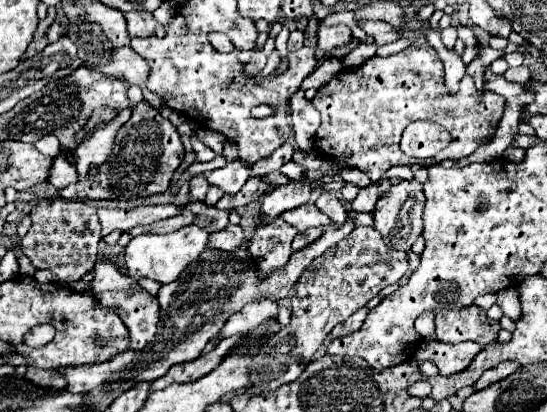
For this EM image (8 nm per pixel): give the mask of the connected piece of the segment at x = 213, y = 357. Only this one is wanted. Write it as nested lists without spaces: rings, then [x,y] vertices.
[[[243,335],[221,339],[221,343],[213,351],[209,351],[193,361],[187,361],[185,365],[173,365],[173,369],[169,369],[169,373],[165,377],[159,377],[151,383],[149,393],[157,391],[157,389],[165,389],[171,383],[191,383],[191,381],[197,381],[199,377],[211,373],[221,363],[221,357],[225,357],[225,353],[229,353],[229,349],[233,349],[233,345],[237,345],[237,341],[241,337]]]

